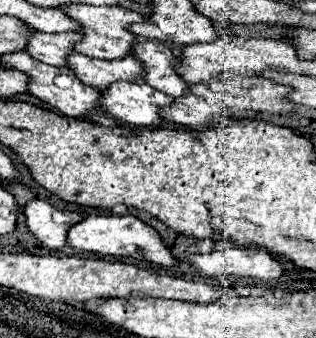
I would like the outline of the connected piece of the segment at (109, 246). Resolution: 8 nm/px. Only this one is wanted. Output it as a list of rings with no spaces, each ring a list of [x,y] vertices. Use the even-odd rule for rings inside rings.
[[[130,214],[128,216],[88,216],[68,230],[68,244],[76,250],[94,252],[100,256],[116,256],[116,258],[132,256],[136,260],[156,262],[160,266],[176,264],[172,252],[162,244],[158,232]]]

